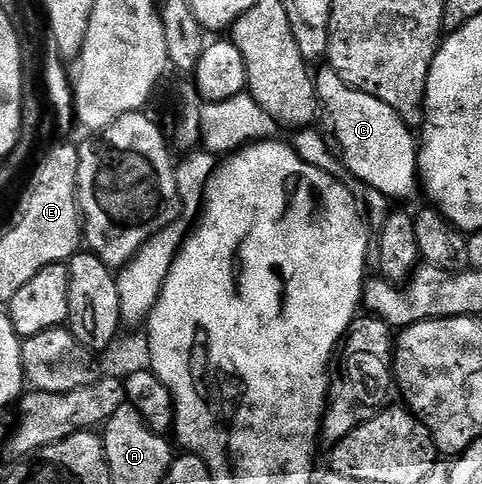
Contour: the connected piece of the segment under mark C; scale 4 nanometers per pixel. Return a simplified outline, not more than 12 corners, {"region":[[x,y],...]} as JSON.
{"region":[[329,66],[314,78],[342,167],[388,201],[421,188],[416,133]]}

